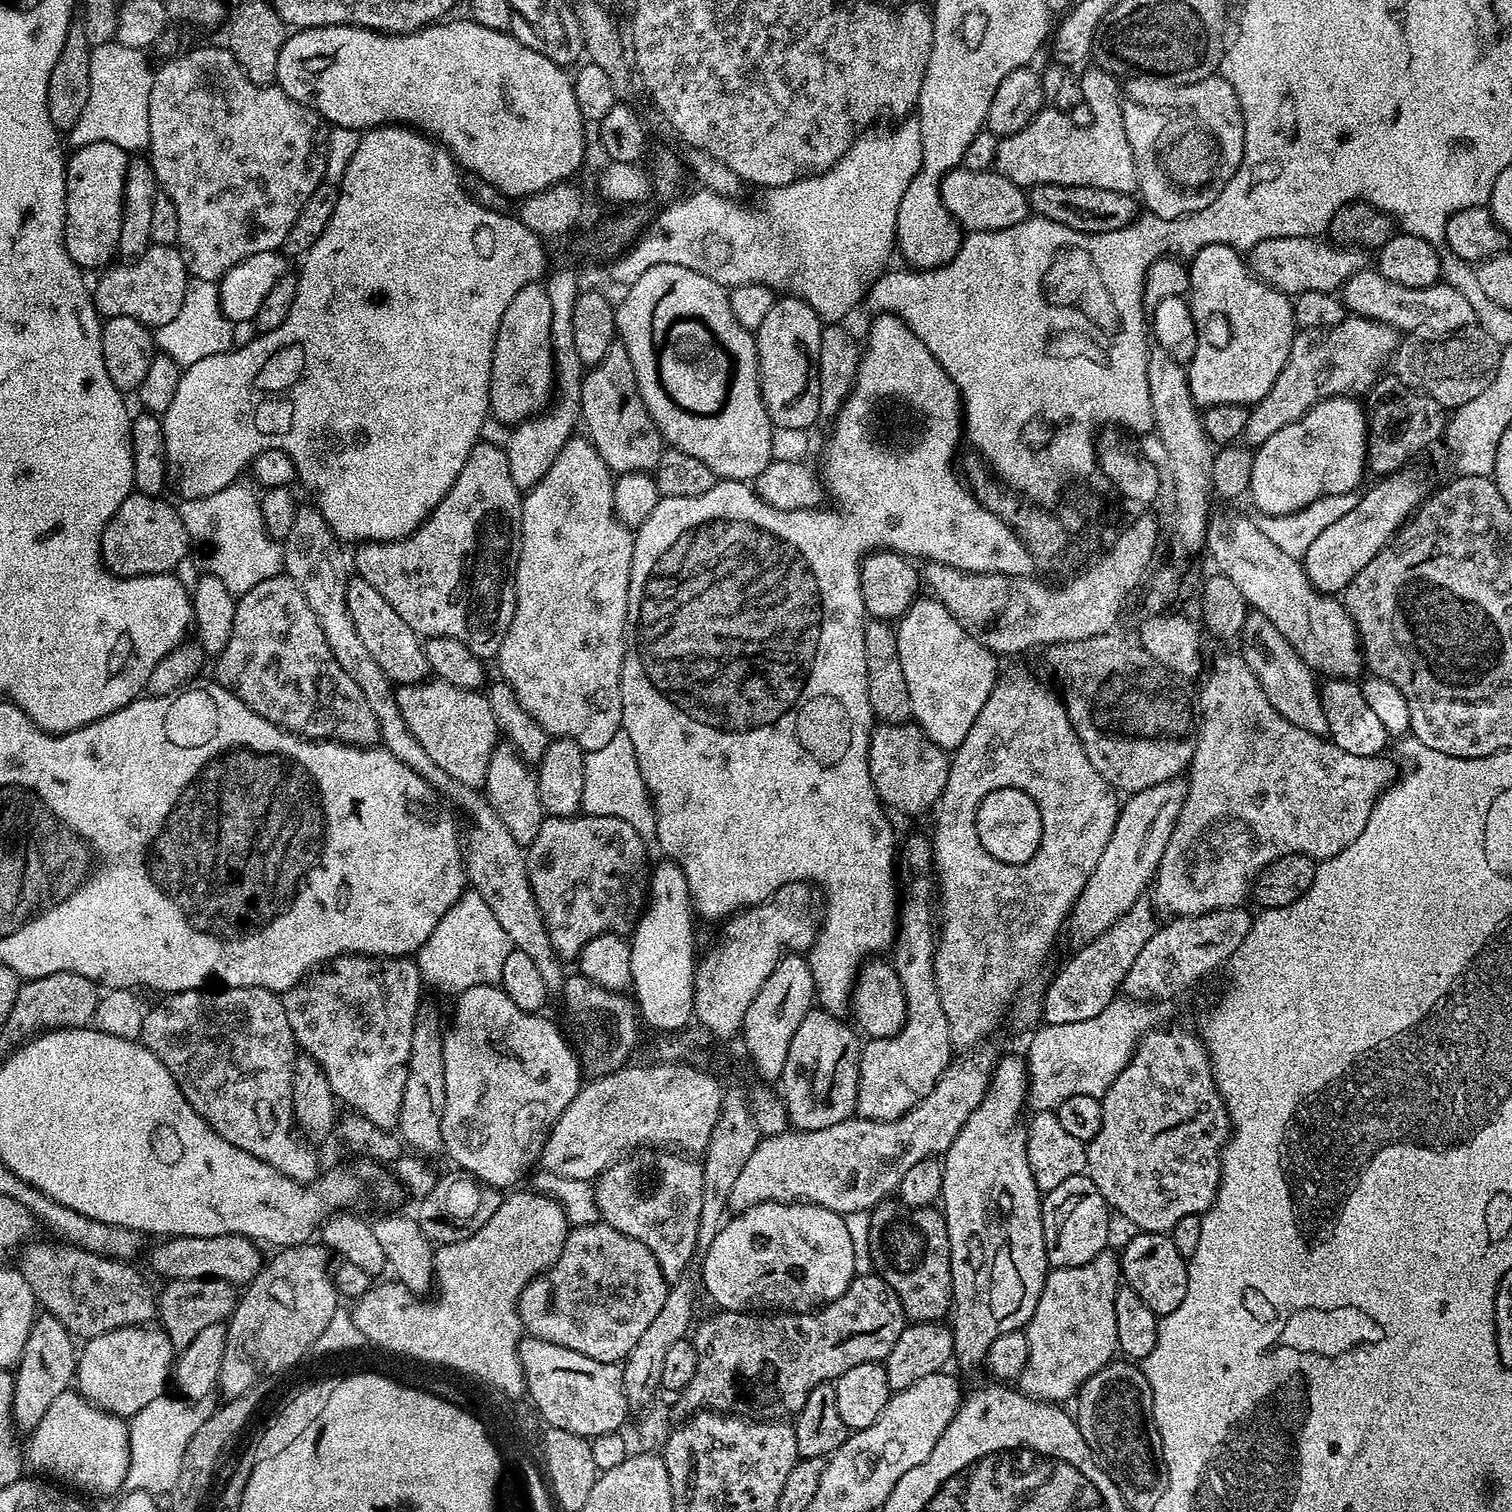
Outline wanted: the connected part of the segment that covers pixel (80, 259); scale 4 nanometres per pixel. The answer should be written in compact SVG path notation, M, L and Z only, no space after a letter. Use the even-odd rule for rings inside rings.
M91 142L90 145L77 147L72 153L67 157L64 170L66 250L81 270L89 270L88 268L100 270L111 265L117 255L118 234L122 230L124 183L130 156L127 151L112 142Z

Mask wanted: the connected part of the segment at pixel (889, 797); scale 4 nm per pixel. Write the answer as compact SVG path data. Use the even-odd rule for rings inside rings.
M915 722L873 727L868 747L870 778L874 782L876 793L889 809L897 808L912 816L927 808L928 811L935 809L946 786L949 763L949 753L930 742L930 738L926 738L926 734Z

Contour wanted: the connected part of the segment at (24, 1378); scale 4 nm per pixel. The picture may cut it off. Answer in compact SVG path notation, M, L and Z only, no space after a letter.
M47 1314L37 1315L26 1338L22 1358L14 1369L14 1398L12 1399L12 1423L21 1433L30 1434L42 1422L50 1402L58 1394L69 1391L76 1375L78 1344L71 1332Z

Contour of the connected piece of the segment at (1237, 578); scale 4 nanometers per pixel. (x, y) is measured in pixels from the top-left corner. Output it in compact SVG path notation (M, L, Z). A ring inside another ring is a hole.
M1213 511L1208 518L1208 542L1206 545L1207 555L1212 555L1212 560L1217 564L1219 575L1230 578L1230 582L1234 582L1234 586L1238 586L1238 590L1242 590L1242 598L1248 603L1249 609L1261 612L1271 624L1274 630L1278 630L1278 634L1282 634L1282 638L1286 638L1286 642L1290 642L1290 646L1294 646L1294 650L1302 658L1302 662L1306 662L1306 666L1311 668L1313 673L1319 674L1324 678L1356 678L1359 677L1361 668L1362 672L1362 653L1360 650L1360 636L1356 633L1356 623L1350 618L1350 614L1344 609L1343 603L1335 595L1320 592L1310 582L1310 578L1306 574L1303 563L1297 557L1286 554L1286 550L1278 550L1278 546L1274 546L1274 542L1270 538L1266 538L1263 527L1259 523L1256 524L1252 520L1247 520L1240 512L1216 512Z

